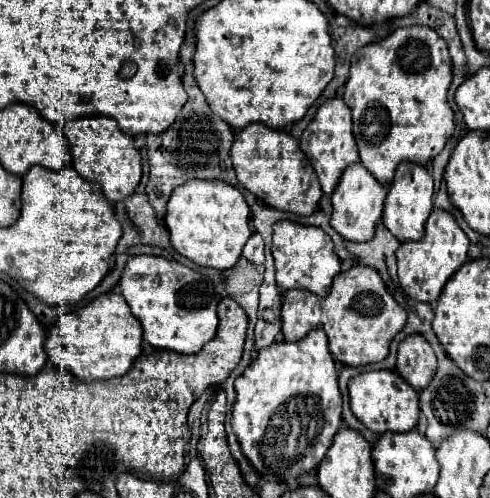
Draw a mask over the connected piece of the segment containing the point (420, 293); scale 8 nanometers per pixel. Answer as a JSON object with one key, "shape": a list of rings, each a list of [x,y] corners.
{"shape":[[[433,210],[433,214],[427,220],[425,226],[425,238],[413,242],[403,242],[397,250],[397,276],[399,284],[409,294],[413,300],[433,304],[437,302],[439,294],[443,292],[445,282],[453,276],[455,270],[459,270],[467,262],[467,248],[469,248],[469,238],[465,232],[459,228],[455,218],[445,212],[445,210]]]}

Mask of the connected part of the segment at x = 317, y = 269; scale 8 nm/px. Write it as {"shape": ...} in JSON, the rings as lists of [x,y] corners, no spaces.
{"shape":[[[277,222],[273,234],[273,258],[275,258],[275,280],[281,290],[309,290],[317,296],[327,296],[333,278],[341,270],[341,260],[333,252],[333,240],[315,226],[301,226],[295,222]]]}

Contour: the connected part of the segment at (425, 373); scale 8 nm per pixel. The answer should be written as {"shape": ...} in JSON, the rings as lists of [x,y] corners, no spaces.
{"shape":[[[419,334],[407,336],[399,344],[397,352],[397,374],[405,378],[415,390],[423,390],[429,386],[437,372],[437,358],[429,342],[421,338]]]}

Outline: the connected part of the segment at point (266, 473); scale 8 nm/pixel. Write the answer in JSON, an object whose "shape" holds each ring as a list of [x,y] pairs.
{"shape":[[[313,330],[297,342],[277,342],[261,350],[257,360],[253,360],[235,380],[235,392],[237,400],[233,404],[231,426],[237,434],[241,452],[261,474],[261,478],[269,478],[271,482],[287,482],[289,478],[299,478],[319,466],[341,426],[341,392],[337,386],[337,368],[327,348],[327,336],[323,330]]]}

